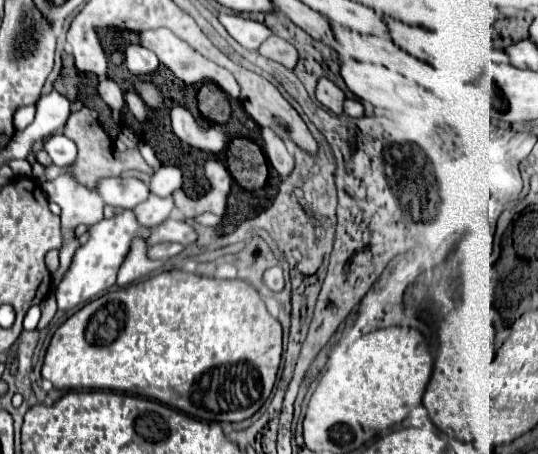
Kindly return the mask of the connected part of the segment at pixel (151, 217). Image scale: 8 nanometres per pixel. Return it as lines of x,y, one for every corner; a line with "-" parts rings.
150,193
150,197
142,205
138,205
134,209
134,213
136,213
138,221
142,221
142,225
154,227
154,225
160,225
162,221
166,221
174,209
176,209
174,197
158,197
158,195

